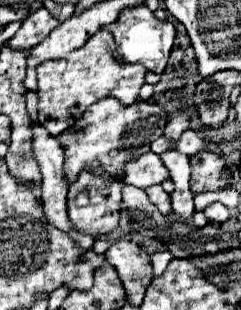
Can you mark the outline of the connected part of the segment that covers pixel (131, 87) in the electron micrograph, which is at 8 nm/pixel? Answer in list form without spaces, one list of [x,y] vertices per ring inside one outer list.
[[[100,29],[82,45],[82,49],[76,49],[68,53],[62,59],[50,59],[38,65],[38,121],[48,129],[50,135],[62,135],[66,129],[70,129],[82,113],[104,97],[116,97],[122,101],[122,105],[132,105],[138,99],[138,91],[144,83],[142,65],[130,65],[118,59],[116,55],[116,43],[114,37]]]

